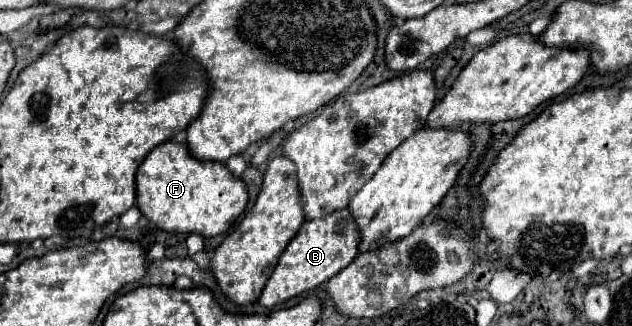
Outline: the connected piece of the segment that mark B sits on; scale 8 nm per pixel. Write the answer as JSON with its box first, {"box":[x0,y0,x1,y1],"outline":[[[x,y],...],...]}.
{"box":[258,210,358,308],"outline":[[[338,210],[332,212],[320,220],[308,220],[300,226],[296,236],[288,242],[288,248],[280,254],[278,264],[274,272],[270,274],[262,294],[258,296],[258,304],[272,308],[276,304],[282,304],[294,296],[300,296],[308,290],[314,290],[316,286],[330,280],[334,274],[344,270],[358,254],[358,230],[352,224],[350,212]]]}

